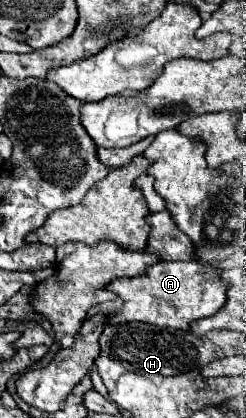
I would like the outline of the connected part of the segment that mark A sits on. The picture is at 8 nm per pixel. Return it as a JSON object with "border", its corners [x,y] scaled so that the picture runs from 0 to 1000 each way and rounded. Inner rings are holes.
{"border":[[[638,627],[606,636],[589,656],[541,665],[476,665],[419,689],[472,701],[484,718],[423,722],[370,737],[350,763],[419,749],[443,780],[508,770],[598,770],[671,785],[768,789],[776,770],[866,756],[907,737],[931,679],[890,670],[882,646],[817,646],[809,636],[785,636],[785,627]]]}

